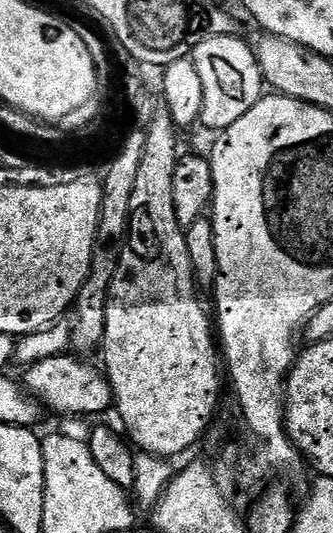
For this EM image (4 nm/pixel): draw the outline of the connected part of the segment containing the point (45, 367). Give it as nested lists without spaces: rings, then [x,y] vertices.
[[[69,353],[57,354],[55,358],[40,360],[25,367],[26,382],[24,386],[33,394],[47,411],[55,410],[61,416],[91,416],[102,414],[114,405],[114,393],[110,379],[97,365]]]

